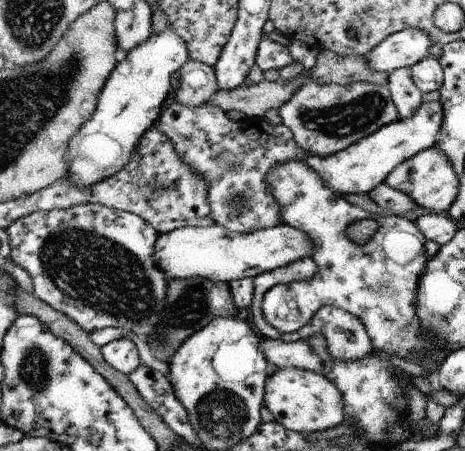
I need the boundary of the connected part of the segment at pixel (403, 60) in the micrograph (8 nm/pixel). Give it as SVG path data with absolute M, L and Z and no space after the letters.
M403 29L375 46L366 56L373 71L393 73L400 68L409 68L430 56L430 35L421 29Z

